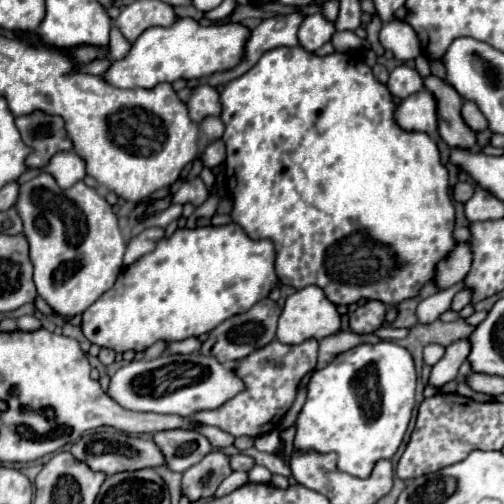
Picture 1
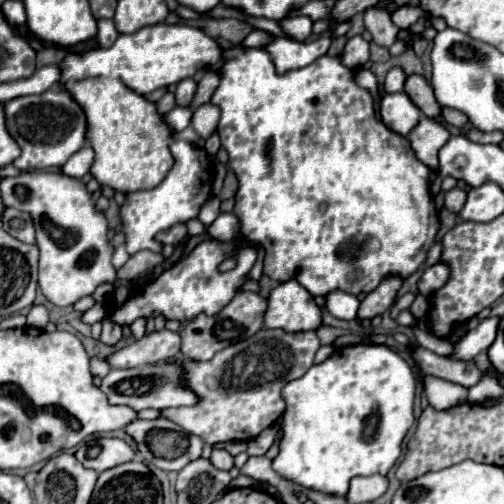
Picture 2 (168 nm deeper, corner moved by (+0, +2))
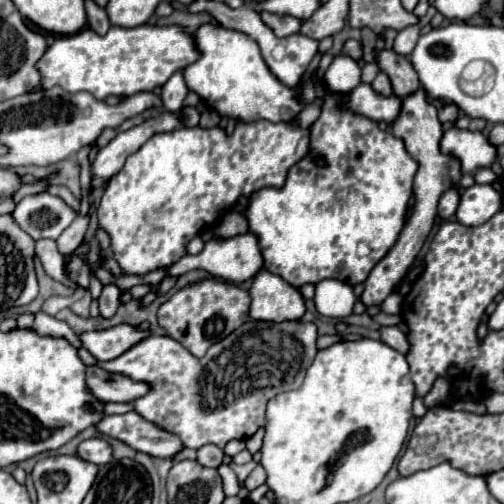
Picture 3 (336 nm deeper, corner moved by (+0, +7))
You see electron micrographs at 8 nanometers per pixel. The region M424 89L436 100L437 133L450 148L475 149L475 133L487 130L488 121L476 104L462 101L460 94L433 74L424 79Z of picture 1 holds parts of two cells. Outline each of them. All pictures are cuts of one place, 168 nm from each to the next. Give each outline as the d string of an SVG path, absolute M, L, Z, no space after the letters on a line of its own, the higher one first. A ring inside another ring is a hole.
M433 74L424 79L424 89L436 100L437 133L450 148L475 149L477 140L464 120L461 119L462 99L460 94Z
M463 101L461 119L464 120L466 126L474 131L474 133L487 130L488 121L485 120L485 116L482 115L482 112L480 112L479 108L473 102Z

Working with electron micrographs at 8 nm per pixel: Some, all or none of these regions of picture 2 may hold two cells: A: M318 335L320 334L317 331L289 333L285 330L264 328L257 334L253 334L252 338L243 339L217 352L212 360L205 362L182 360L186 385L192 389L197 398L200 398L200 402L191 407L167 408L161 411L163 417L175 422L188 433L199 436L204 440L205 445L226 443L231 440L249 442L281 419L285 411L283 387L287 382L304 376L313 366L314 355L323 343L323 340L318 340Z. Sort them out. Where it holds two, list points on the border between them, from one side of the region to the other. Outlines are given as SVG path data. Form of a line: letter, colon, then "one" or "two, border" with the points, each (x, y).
A: one

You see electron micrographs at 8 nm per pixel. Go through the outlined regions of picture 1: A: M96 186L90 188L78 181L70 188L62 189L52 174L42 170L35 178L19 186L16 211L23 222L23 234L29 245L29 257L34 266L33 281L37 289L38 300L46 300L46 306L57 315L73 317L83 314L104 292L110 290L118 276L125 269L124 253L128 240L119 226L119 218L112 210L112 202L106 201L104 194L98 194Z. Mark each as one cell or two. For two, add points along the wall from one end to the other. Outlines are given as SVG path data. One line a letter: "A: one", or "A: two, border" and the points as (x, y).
A: one

